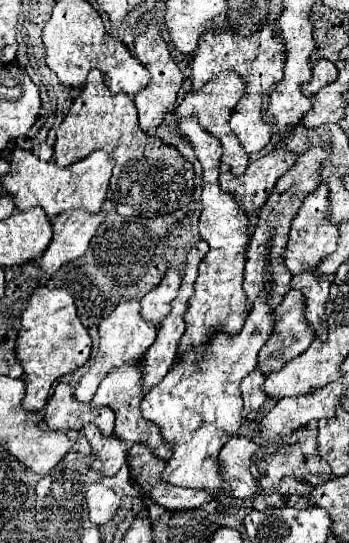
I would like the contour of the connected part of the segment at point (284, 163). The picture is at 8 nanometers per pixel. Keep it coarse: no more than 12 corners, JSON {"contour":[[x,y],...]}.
{"contour":[[279,145],[253,161],[241,177],[219,175],[221,189],[249,215],[267,201],[273,185],[293,167]]}

